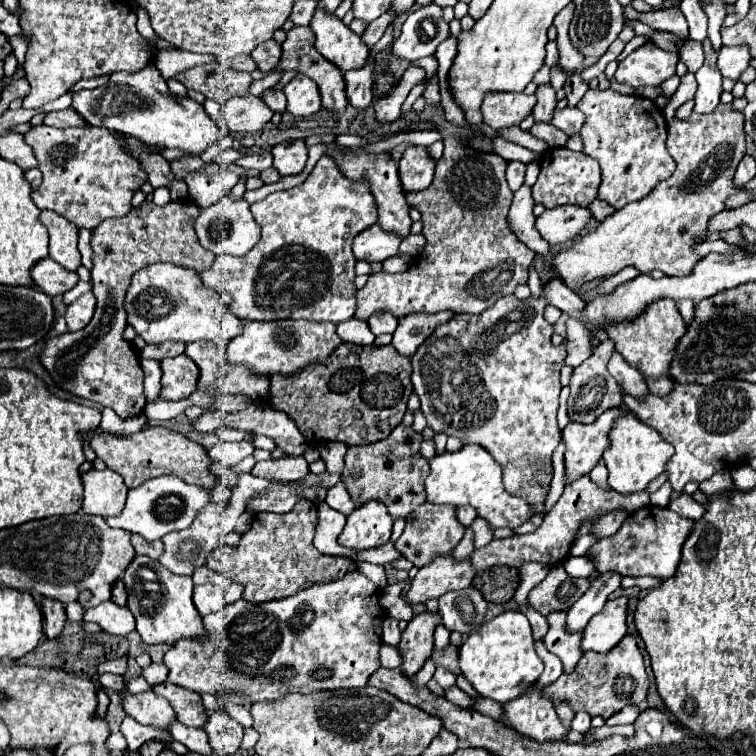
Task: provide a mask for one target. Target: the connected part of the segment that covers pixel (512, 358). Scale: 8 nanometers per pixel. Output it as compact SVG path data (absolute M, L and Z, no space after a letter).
M514 295L510 297L504 297L504 299L498 299L496 305L488 311L484 311L482 315L454 315L454 319L450 319L450 323L444 323L440 325L432 337L428 337L426 343L422 343L422 347L414 353L412 357L412 385L414 385L414 391L418 393L420 397L420 403L422 403L422 413L428 421L428 427L432 427L432 431L438 435L438 433L444 433L448 437L458 437L464 445L468 443L476 443L480 447L484 447L500 465L502 465L502 479L504 479L504 489L512 495L520 495L522 499L526 499L530 503L530 509L532 509L532 515L538 515L538 513L544 513L544 501L546 501L546 495L548 495L548 489L550 489L550 481L552 481L552 453L554 449L560 445L560 439L562 439L562 431L558 427L558 421L556 421L556 413L558 413L558 395L560 395L560 367L564 365L564 355L566 355L566 349L564 347L554 347L550 343L550 337L552 337L552 325L544 321L544 307L548 305L548 301L544 297L540 299L534 299L534 297L528 297L526 301L518 301Z

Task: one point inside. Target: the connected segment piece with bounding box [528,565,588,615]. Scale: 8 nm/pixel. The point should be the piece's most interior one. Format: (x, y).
(558, 591)

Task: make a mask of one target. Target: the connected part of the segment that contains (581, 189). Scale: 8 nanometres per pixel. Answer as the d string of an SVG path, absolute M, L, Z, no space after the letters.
M566 147L548 149L540 157L540 175L532 187L532 197L536 203L552 209L556 205L590 205L596 199L600 187L600 167L594 159L584 153L574 153Z

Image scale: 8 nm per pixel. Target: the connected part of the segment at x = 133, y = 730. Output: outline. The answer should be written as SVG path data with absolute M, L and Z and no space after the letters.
M126 717L126 719L122 721L120 731L122 731L122 735L126 737L130 751L138 751L138 747L140 747L142 743L150 741L150 739L158 739L158 741L164 741L164 743L170 741L170 737L168 737L166 733L156 731L154 727L140 725L136 719L130 719L130 717Z

